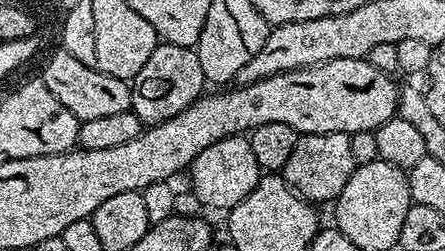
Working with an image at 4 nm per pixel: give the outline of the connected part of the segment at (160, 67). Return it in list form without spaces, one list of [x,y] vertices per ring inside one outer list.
[[[170,44],[156,46],[153,56],[145,60],[145,68],[141,68],[141,72],[137,72],[137,76],[130,79],[129,85],[131,109],[147,126],[155,126],[158,122],[177,116],[193,105],[205,90],[198,49]]]

